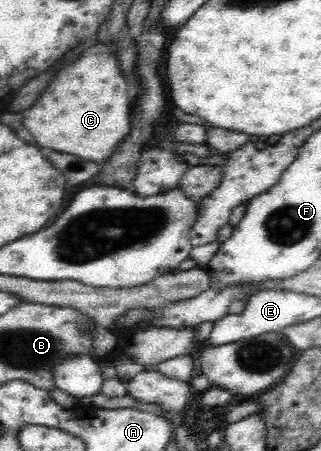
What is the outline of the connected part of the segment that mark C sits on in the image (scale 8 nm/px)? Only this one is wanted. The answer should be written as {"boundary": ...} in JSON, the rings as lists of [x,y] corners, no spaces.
{"boundary":[[[114,42],[109,44],[98,44],[83,49],[79,58],[59,70],[55,80],[47,86],[45,94],[31,106],[31,110],[23,112],[23,126],[35,136],[37,146],[41,148],[53,148],[57,152],[75,154],[83,160],[97,160],[105,162],[115,152],[117,144],[129,136],[131,132],[131,103],[127,93],[127,80],[118,65],[116,54],[114,54]]]}

